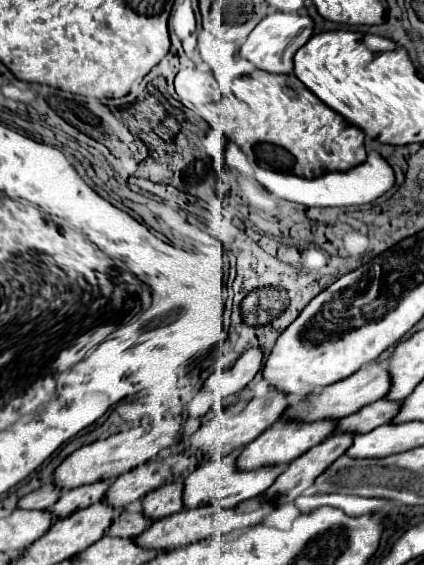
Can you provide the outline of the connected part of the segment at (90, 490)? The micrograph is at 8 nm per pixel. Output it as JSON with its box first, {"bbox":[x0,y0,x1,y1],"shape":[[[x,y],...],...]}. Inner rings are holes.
{"bbox":[48,480,106,518],"shape":[[[104,480],[102,482],[99,481],[98,484],[88,484],[88,486],[72,488],[72,490],[62,492],[60,500],[54,506],[50,506],[48,510],[54,512],[58,518],[66,518],[66,516],[70,516],[76,510],[88,508],[90,504],[100,502],[104,492],[106,492],[106,482]]]}

